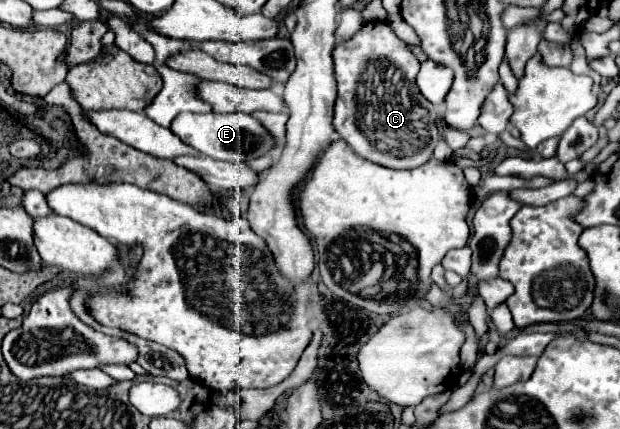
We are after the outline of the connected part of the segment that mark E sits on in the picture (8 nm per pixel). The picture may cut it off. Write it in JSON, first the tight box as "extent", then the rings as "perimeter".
{"extent":[171,112,275,162],"perimeter":[[[233,112],[233,114],[179,114],[175,122],[171,124],[171,130],[183,138],[189,146],[195,146],[203,156],[215,158],[215,160],[227,160],[227,162],[249,162],[253,158],[259,158],[263,154],[269,154],[275,148],[275,138],[263,128],[259,120],[255,120],[251,114],[245,112]]]}

